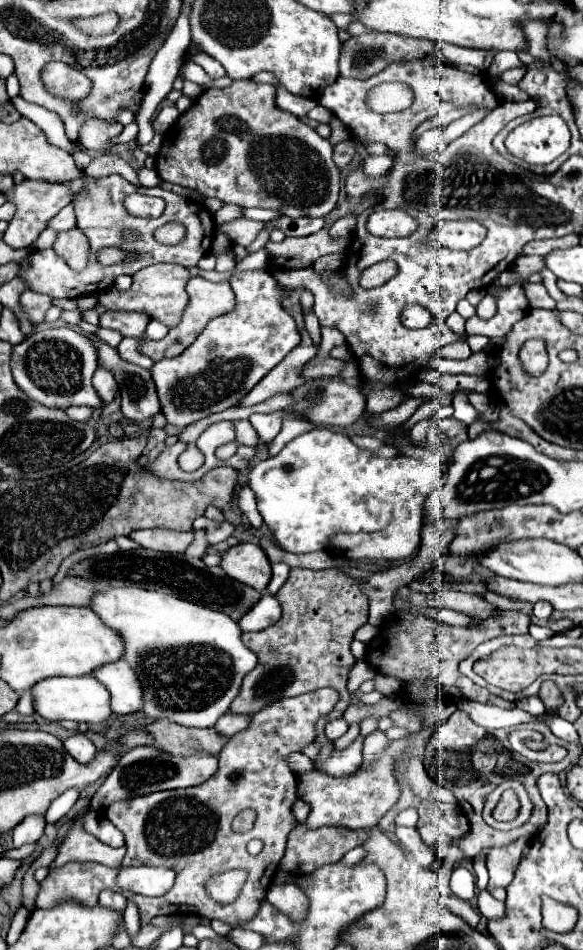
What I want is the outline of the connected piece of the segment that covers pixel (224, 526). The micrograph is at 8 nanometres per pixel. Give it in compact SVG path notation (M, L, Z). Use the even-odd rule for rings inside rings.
M199 517L193 523L193 531L205 531L207 543L209 545L215 545L215 543L221 543L227 537L231 537L233 531L235 531L235 527L231 523L227 523L227 521L219 523L219 521L211 521L207 517Z

